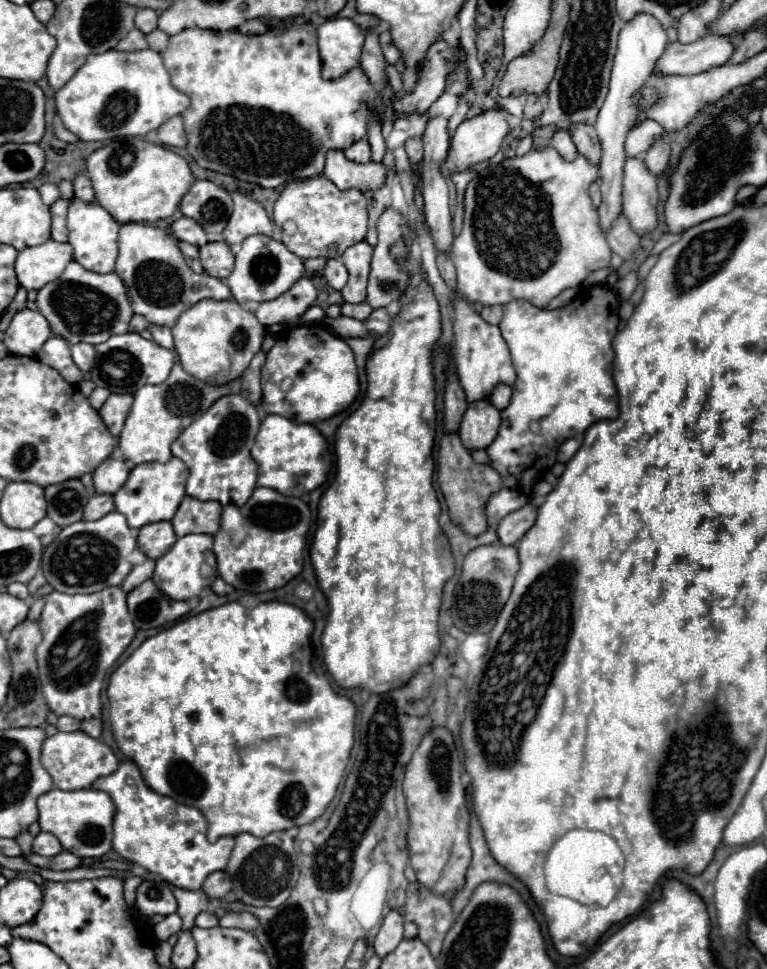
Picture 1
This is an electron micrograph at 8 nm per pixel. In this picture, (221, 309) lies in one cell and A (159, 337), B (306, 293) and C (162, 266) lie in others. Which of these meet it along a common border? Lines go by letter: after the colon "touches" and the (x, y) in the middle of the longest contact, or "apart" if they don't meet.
A: touches (172, 338)
B: touches (259, 320)
C: touches (199, 302)

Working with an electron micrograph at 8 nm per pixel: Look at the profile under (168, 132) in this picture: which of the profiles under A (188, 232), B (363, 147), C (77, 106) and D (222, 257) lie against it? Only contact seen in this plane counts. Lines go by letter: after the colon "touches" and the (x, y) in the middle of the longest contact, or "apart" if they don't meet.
A: apart
B: apart
C: touches (166, 121)
D: apart

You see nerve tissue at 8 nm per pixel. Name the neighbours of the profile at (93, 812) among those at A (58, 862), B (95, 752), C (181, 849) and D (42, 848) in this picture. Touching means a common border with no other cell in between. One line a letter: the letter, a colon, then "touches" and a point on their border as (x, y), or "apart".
A: touches (74, 854)
B: touches (72, 789)
C: touches (114, 811)
D: touches (55, 837)

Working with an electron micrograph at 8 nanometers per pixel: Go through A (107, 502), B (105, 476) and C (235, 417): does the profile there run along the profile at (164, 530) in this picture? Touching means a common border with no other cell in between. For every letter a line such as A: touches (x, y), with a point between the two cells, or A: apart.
A: apart
B: apart
C: apart

